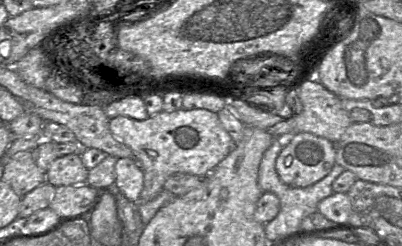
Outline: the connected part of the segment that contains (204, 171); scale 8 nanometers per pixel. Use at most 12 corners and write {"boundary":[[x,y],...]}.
{"boundary":[[217,113],[116,116],[143,171],[139,202],[174,173],[206,176],[235,145]]}

